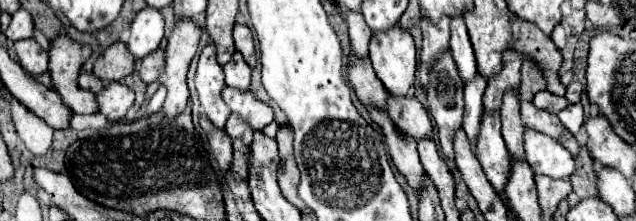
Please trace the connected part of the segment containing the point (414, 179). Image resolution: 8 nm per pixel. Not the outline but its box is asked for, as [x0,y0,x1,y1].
[368,107,424,189]

